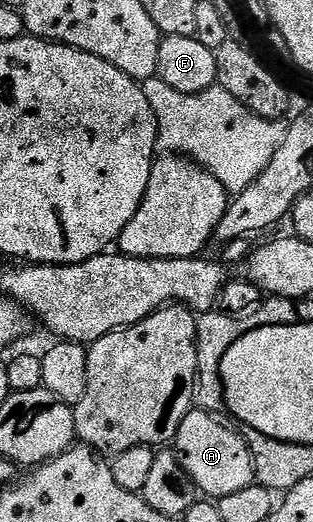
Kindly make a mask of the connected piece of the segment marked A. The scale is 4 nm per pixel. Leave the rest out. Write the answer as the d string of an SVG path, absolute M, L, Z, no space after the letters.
M190 410L179 426L175 441L177 461L193 479L198 493L209 498L235 494L236 491L243 490L255 480L253 459L247 442L243 442L241 433L236 427L228 428L227 425L220 424L221 422L210 412Z

